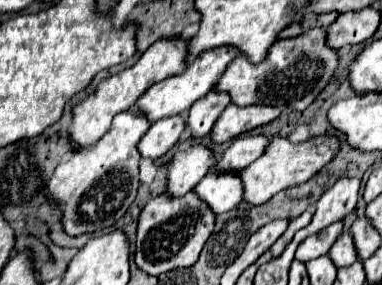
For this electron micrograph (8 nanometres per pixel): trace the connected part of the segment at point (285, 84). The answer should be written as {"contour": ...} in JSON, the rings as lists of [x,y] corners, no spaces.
{"contour":[[[314,27],[292,39],[278,39],[274,47],[270,47],[270,55],[262,63],[252,63],[246,55],[238,55],[214,85],[218,91],[226,91],[232,97],[232,103],[244,105],[274,105],[274,107],[290,107],[296,111],[304,111],[314,103],[318,93],[328,85],[336,67],[338,67],[338,49],[328,45],[326,29]]]}

